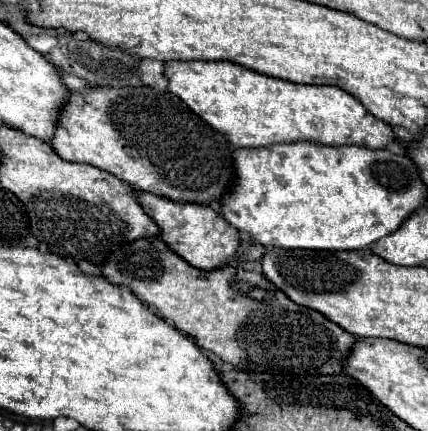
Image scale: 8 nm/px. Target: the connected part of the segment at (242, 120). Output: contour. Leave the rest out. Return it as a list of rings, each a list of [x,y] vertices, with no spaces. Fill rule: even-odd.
[[[168,61],[164,63],[168,91],[180,97],[198,117],[220,131],[236,147],[268,147],[276,143],[316,141],[324,145],[364,145],[368,149],[384,149],[394,141],[392,127],[364,109],[364,105],[350,93],[338,87],[298,85],[284,79],[266,77],[232,61]]]

